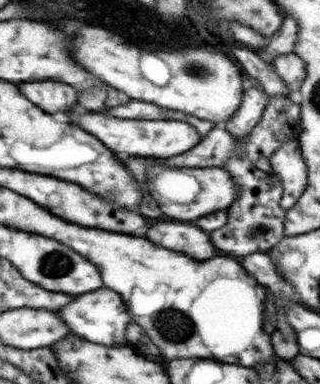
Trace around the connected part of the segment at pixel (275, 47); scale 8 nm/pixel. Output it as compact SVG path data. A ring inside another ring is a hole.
M285 18L284 25L275 35L268 37L268 44L265 48L254 50L266 63L275 62L275 59L282 54L293 53L295 42L299 36L299 24L295 18Z

